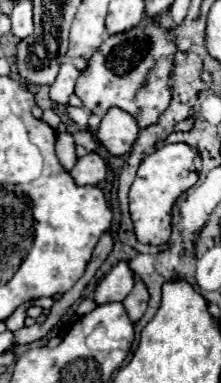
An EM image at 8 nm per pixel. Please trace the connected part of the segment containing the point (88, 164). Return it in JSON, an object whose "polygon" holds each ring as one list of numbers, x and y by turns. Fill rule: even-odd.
{"polygon":[[88,153,78,159,70,175,80,185,96,185,106,177,106,165,98,153]]}

